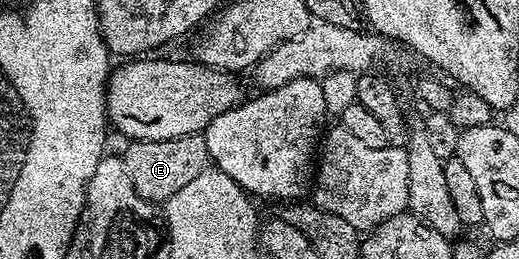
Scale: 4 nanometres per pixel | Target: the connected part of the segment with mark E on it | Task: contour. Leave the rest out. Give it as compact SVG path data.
M190 133L187 137L164 139L163 141L131 140L126 153L121 154L124 167L128 171L128 179L132 179L132 187L145 201L165 203L180 187L192 183L196 175L200 175L211 164L210 152L206 146L205 136Z

